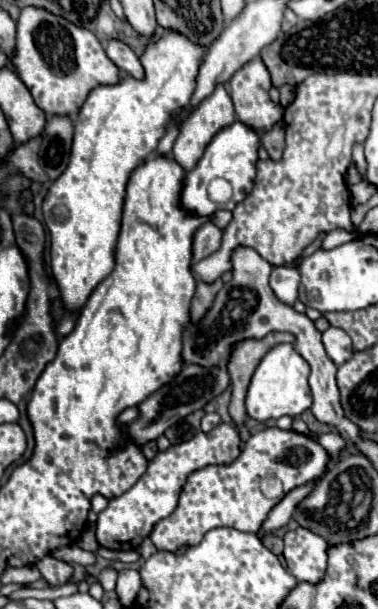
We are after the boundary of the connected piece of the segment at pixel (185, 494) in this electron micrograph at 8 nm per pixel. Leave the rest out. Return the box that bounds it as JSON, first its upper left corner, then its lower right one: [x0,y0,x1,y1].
[150,428,328,552]

